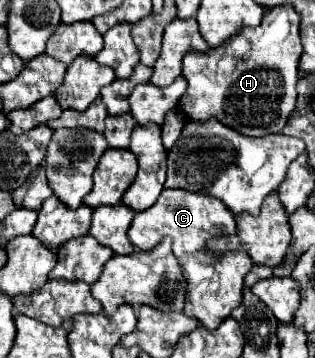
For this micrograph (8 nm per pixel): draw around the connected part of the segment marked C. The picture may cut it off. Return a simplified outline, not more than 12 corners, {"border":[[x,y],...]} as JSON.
{"border":[[163,189],[135,213],[127,231],[139,251],[163,237],[173,253],[205,249],[235,235],[235,217],[219,201]]}

